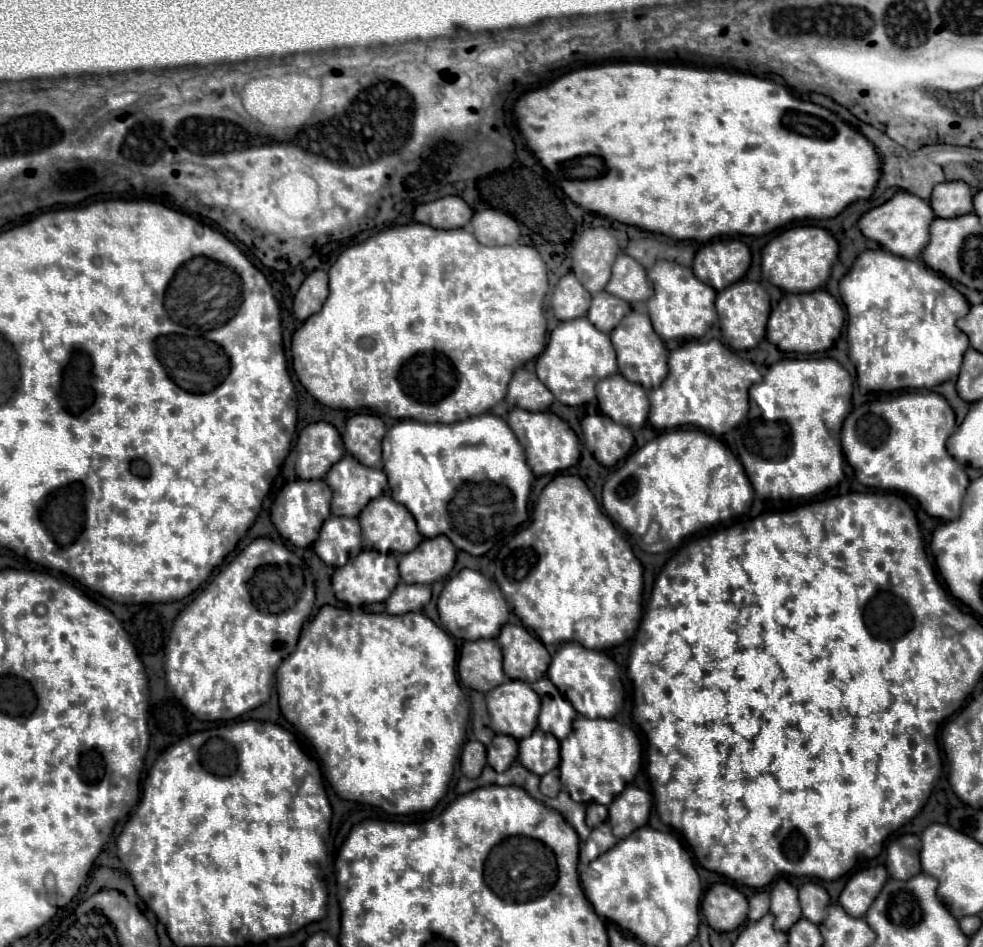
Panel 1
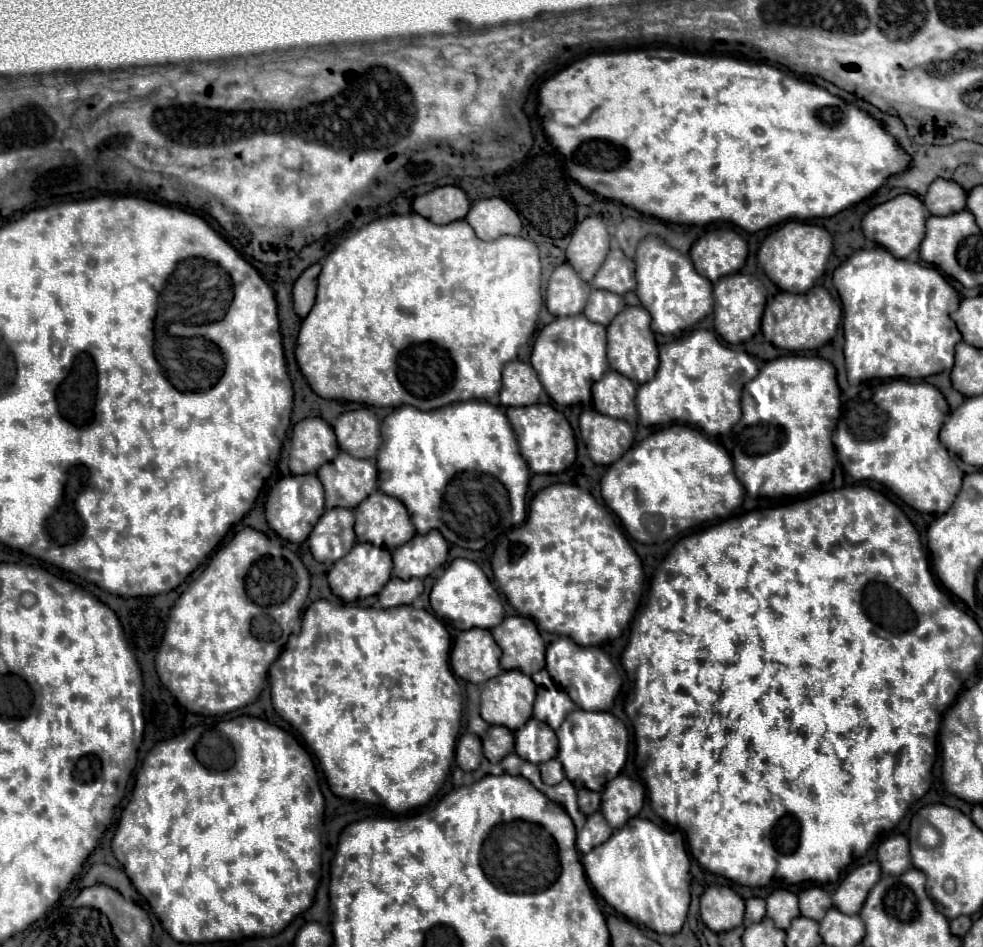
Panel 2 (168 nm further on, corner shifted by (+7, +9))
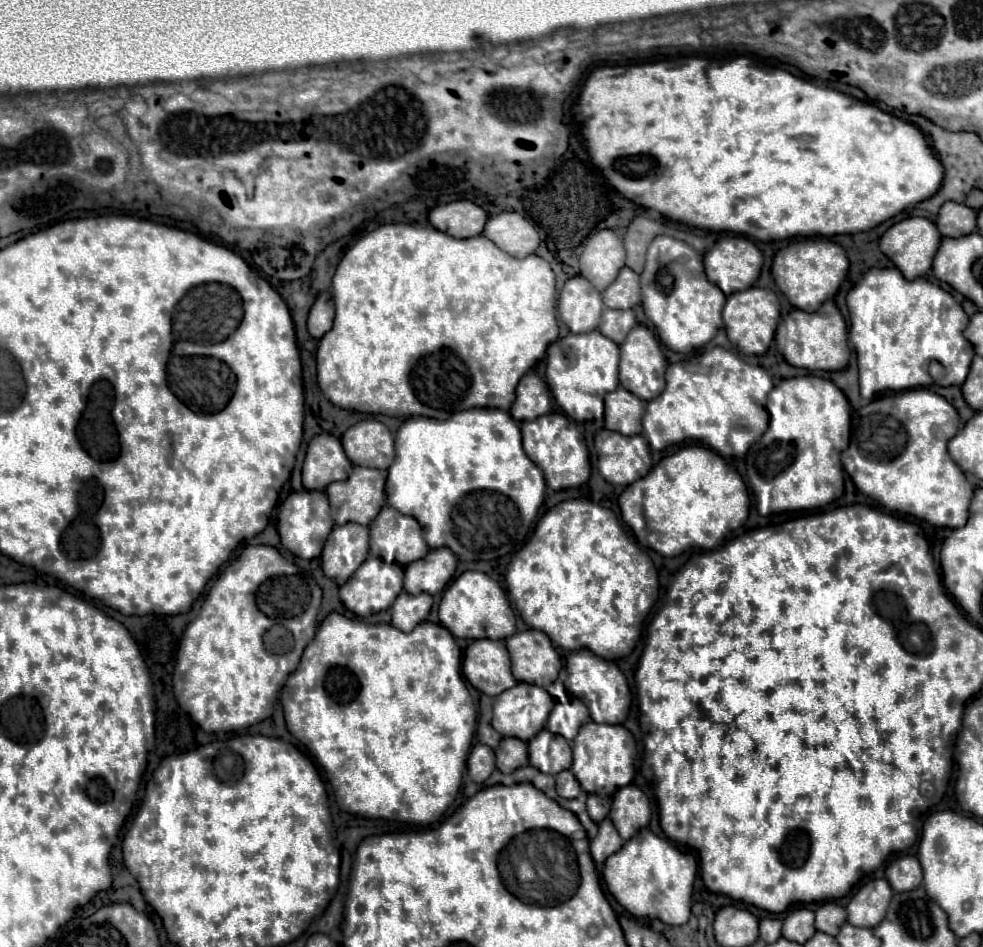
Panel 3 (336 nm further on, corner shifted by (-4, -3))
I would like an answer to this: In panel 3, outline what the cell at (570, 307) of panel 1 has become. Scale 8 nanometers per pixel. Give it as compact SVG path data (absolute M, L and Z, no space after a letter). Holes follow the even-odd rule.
M584 276L566 280L558 298L558 312L560 320L570 328L572 334L596 330L602 310L604 304L600 292Z

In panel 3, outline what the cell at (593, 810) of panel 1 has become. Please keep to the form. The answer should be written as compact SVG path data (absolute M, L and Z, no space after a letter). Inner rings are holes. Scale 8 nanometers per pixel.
M588 794L586 808L588 808L588 814L594 822L602 822L610 812L610 798L602 798L598 794Z

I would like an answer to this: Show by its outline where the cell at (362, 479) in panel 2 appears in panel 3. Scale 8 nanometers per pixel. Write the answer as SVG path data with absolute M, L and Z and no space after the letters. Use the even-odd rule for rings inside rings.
M354 466L348 480L330 484L326 496L332 506L334 522L356 522L368 526L384 506L384 484L386 476L382 470L362 466Z

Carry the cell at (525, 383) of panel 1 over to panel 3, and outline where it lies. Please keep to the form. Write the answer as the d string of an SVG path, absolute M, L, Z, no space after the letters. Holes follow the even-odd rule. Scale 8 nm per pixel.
M534 372L522 376L516 388L516 400L510 408L514 420L536 420L538 416L548 414L550 406L550 390L546 388L546 384Z

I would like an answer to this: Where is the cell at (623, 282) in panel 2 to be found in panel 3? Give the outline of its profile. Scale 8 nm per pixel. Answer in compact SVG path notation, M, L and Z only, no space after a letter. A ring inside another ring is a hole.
M622 268L618 278L602 292L606 308L634 308L640 302L640 276L630 268Z

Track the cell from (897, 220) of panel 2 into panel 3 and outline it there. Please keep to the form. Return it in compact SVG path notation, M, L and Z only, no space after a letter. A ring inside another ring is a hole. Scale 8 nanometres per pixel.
M906 218L884 232L884 236L880 238L880 250L896 264L896 268L906 276L906 280L916 280L932 268L932 260L934 260L934 254L938 250L940 240L942 240L942 236L930 220Z

